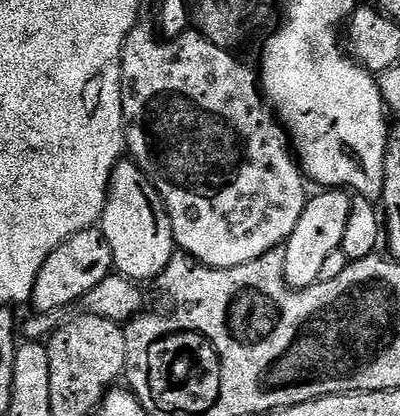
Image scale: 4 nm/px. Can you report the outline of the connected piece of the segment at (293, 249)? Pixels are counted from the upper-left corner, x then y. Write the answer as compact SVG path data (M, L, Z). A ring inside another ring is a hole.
M324 189L319 193L321 195L313 194L309 198L302 217L298 217L298 225L294 225L294 233L290 233L287 243L283 244L284 279L297 289L320 282L322 264L330 253L340 250L342 233L350 217L352 201L347 190Z

